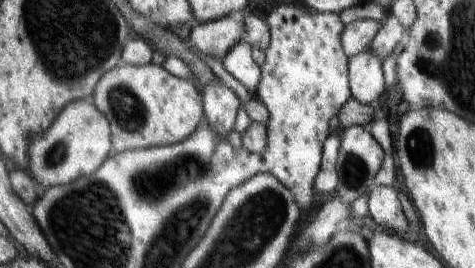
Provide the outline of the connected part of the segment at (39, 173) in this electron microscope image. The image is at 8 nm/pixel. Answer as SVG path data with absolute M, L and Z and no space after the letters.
M76 99L58 115L48 132L30 140L30 164L25 172L40 184L40 189L64 186L96 172L108 158L110 148L110 126L105 114L89 100Z

